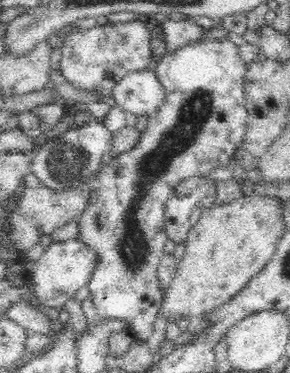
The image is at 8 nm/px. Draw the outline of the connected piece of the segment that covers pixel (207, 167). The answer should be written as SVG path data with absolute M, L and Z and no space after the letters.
M211 37L209 39L201 39L198 42L181 46L181 48L175 50L173 53L167 53L162 58L155 61L153 70L156 72L156 76L159 78L161 84L166 89L168 98L165 100L162 108L148 119L148 126L145 131L141 133L140 141L133 150L119 154L116 158L113 158L110 163L104 165L89 181L90 188L90 200L84 213L79 217L79 237L83 239L83 242L93 245L93 249L97 251L99 255L99 262L94 270L94 273L89 279L88 286L90 288L90 294L92 296L96 313L99 317L116 318L122 320L126 324L127 329L132 334L134 342L139 344L146 344L147 340L151 338L153 332L155 332L155 322L160 316L160 302L162 301L164 290L161 287L161 281L159 281L159 275L157 274L157 265L163 248L168 239L164 210L167 200L171 197L172 192L176 186L183 180L189 177L205 177L207 174L213 172L215 168L230 166L233 163L234 150L241 144L242 136L245 135L245 126L247 126L247 108L245 100L245 80L248 71L248 64L241 58L239 54L240 47L237 44L233 44L231 40L225 37Z

